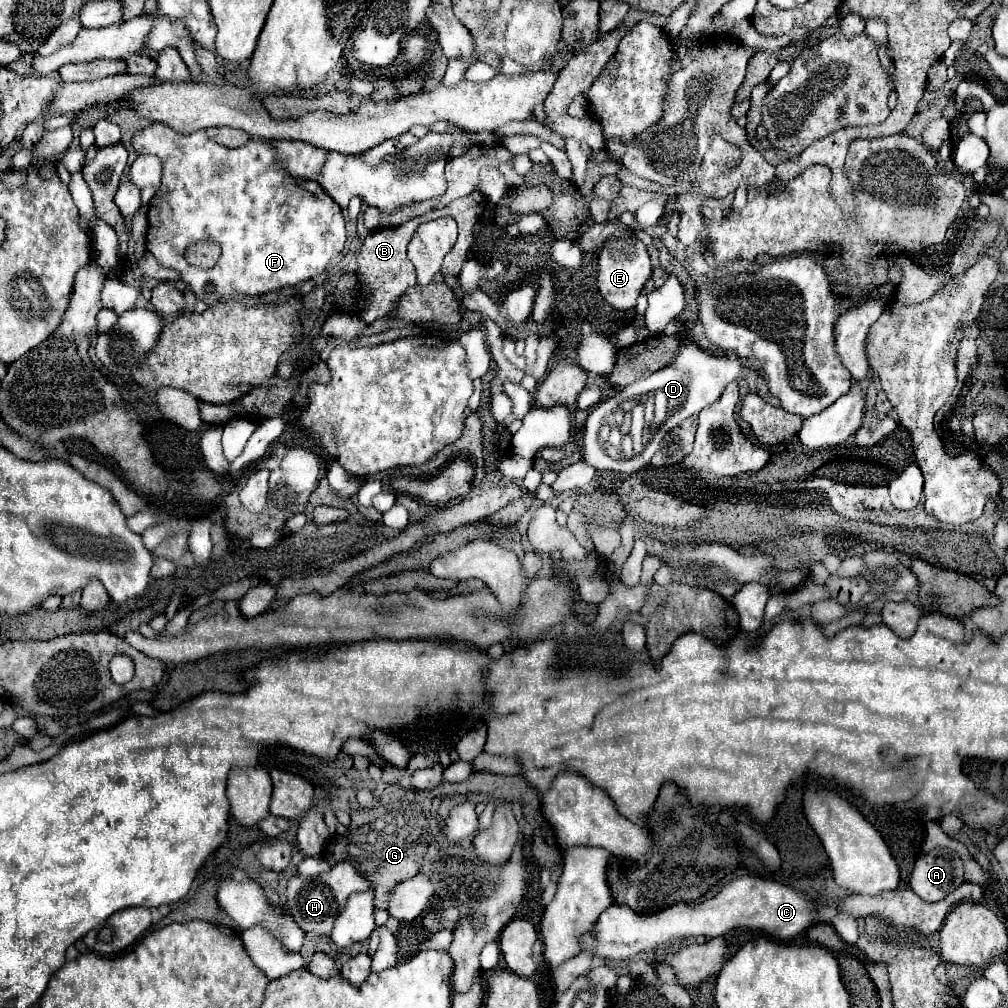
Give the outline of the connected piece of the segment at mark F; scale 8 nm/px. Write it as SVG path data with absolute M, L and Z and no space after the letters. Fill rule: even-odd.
M152 124L134 136L132 146L138 154L154 154L162 160L162 186L148 210L148 250L160 264L178 270L196 294L202 294L208 284L214 286L218 298L236 294L262 296L284 286L296 286L324 272L328 262L340 254L346 244L340 206L320 184L286 174L286 170L276 164L274 148L266 140L250 140L240 148L224 148L206 134L176 134L170 126ZM198 240L220 242L222 254L214 268L202 270L184 260L184 250Z

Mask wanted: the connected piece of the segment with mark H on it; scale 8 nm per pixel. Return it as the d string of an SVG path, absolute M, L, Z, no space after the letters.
M340 862L336 866L332 866L328 872L322 872L314 878L304 878L300 874L294 874L288 880L288 912L292 914L292 918L296 920L296 924L304 930L304 932L314 932L320 936L328 936L332 930L334 920L338 918L340 910L344 908L344 902L350 894L354 892L362 892L368 890L372 884L360 876L356 872L354 866L350 866L350 862Z

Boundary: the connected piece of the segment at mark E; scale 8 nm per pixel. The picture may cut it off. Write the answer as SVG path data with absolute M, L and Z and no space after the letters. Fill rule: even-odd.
M616 230L598 254L598 290L602 298L616 310L630 310L652 274L652 264L644 242L632 230Z

